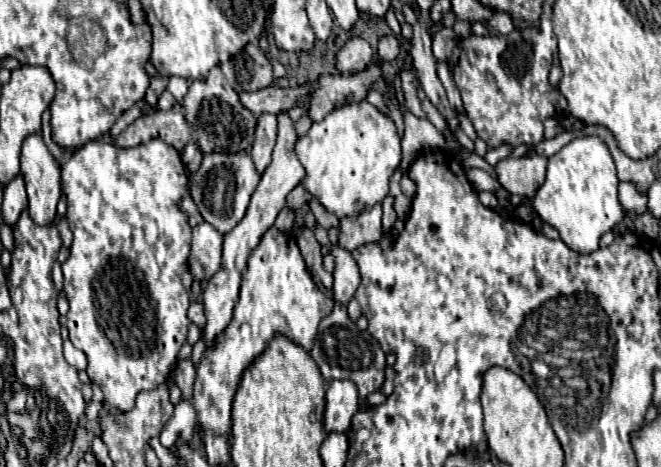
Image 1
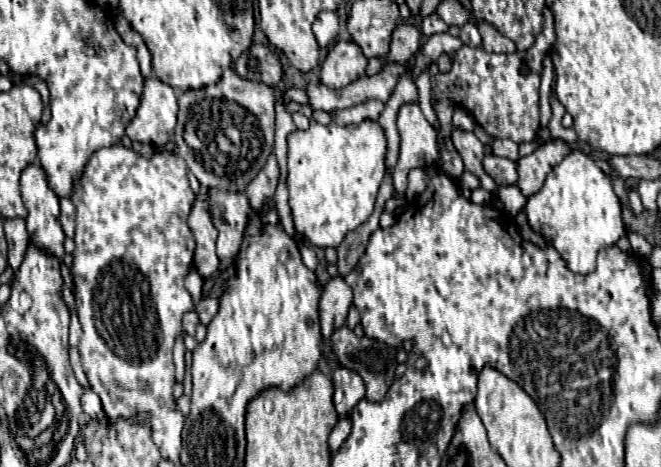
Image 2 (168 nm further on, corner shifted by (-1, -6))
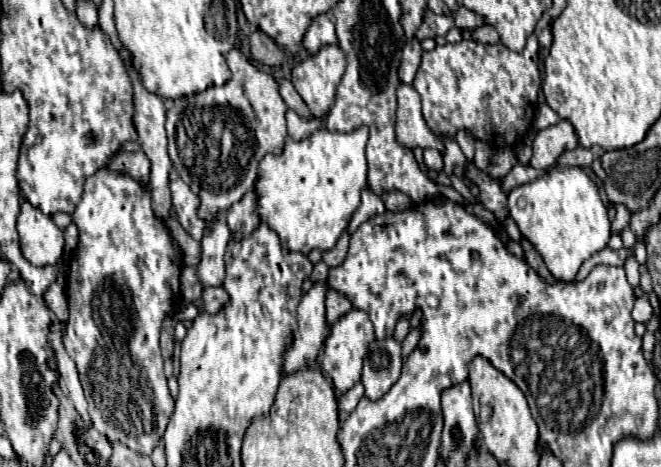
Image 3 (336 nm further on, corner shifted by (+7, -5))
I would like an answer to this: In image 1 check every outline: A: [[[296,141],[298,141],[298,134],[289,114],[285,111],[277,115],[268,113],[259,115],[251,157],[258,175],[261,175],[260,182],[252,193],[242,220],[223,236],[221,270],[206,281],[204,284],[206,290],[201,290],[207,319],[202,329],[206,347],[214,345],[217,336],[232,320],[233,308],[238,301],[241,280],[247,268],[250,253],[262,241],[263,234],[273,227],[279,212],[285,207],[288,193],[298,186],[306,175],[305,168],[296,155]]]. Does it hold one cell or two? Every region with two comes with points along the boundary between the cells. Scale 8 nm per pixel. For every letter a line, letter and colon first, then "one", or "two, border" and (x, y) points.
A: two, border (277, 115), (275, 143), (269, 163), (261, 175)

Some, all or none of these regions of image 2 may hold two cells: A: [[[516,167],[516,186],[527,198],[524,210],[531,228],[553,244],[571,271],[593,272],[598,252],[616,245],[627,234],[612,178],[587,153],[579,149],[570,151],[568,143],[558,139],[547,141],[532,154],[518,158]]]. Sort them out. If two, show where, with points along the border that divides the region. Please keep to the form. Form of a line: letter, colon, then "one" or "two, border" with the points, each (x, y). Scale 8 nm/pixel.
A: two, border (569, 150), (546, 174), (540, 188), (527, 198)

